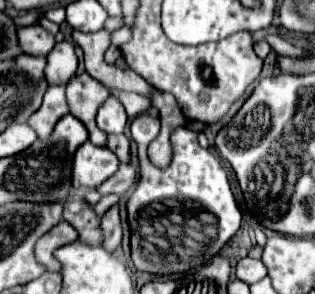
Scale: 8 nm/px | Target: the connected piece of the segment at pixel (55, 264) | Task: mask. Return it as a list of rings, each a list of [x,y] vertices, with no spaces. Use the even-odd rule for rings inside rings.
[[[60,222],[56,224],[56,228],[52,228],[50,232],[46,232],[38,242],[36,242],[36,260],[42,262],[48,270],[54,270],[54,272],[60,272],[60,262],[56,260],[54,252],[68,244],[68,242],[74,242],[78,238],[78,232],[76,228],[72,228],[72,224],[68,222]]]

